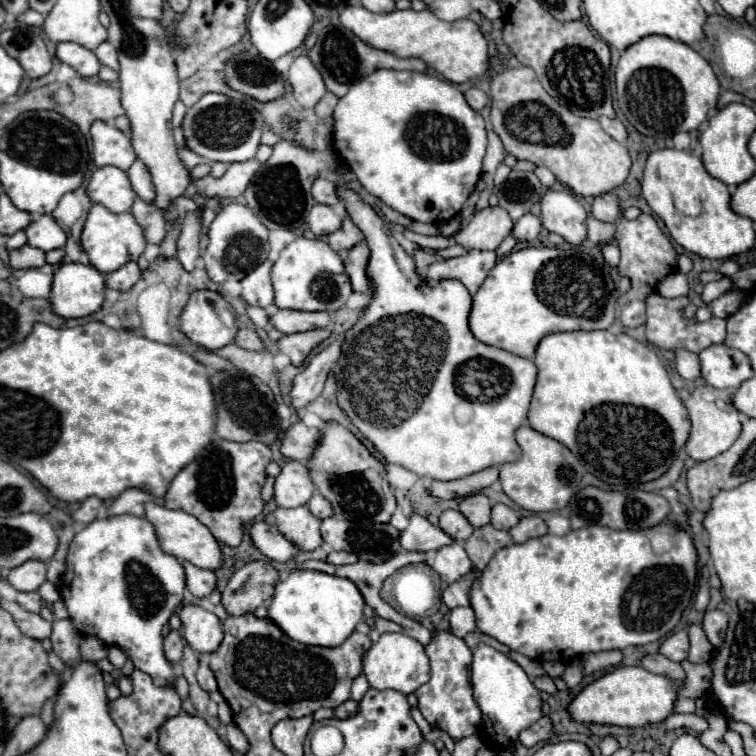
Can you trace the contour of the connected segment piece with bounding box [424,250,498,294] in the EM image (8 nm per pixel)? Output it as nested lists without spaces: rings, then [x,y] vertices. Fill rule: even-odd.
[[[468,250],[464,256],[430,264],[424,278],[428,280],[428,284],[436,284],[436,280],[442,278],[456,278],[468,288],[470,294],[474,294],[496,264],[496,260],[498,256],[494,250]]]

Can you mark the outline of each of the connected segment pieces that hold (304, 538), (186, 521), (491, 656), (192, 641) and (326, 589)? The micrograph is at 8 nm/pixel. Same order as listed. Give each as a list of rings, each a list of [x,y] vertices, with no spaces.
[[[306,506],[298,508],[276,508],[272,512],[276,528],[290,540],[300,552],[310,552],[322,546],[320,520],[314,518]]]
[[[146,504],[146,518],[154,524],[164,552],[176,556],[180,562],[190,562],[204,570],[218,570],[222,566],[224,554],[220,542],[210,534],[210,530],[196,516],[182,510],[170,510],[160,504]]]
[[[480,644],[474,648],[472,660],[472,688],[474,698],[484,716],[484,734],[486,738],[500,748],[514,746],[518,742],[518,732],[534,724],[542,716],[540,692],[530,682],[528,674],[506,654],[494,650],[492,646]]]
[[[186,604],[182,606],[178,616],[182,620],[180,634],[194,650],[198,650],[200,654],[210,654],[220,646],[224,634],[216,614],[204,610],[202,606]]]
[[[292,570],[284,580],[276,584],[276,592],[272,598],[272,604],[268,606],[268,618],[286,634],[292,636],[292,640],[300,640],[302,644],[312,644],[312,646],[340,646],[356,628],[358,622],[364,620],[364,598],[356,584],[348,578],[340,576],[330,576],[324,572],[312,572],[312,570]]]

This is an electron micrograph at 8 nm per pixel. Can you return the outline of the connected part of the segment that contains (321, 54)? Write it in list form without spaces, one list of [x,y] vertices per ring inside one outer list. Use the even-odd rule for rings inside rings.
[[[326,26],[318,34],[318,42],[314,44],[314,48],[308,50],[308,58],[312,60],[312,64],[322,74],[326,88],[330,92],[334,92],[336,96],[344,96],[348,92],[348,88],[350,88],[352,82],[356,82],[356,80],[372,74],[376,68],[416,70],[416,72],[426,72],[428,70],[428,66],[420,58],[400,58],[400,56],[394,56],[390,52],[372,48],[372,46],[368,46],[366,42],[362,42],[354,32],[350,32],[344,26]]]

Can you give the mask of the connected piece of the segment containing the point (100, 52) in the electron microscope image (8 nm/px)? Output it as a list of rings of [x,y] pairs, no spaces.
[[[102,42],[94,52],[96,52],[98,60],[100,60],[104,66],[108,66],[108,68],[112,68],[112,70],[118,70],[118,56],[116,56],[116,48],[112,48],[110,42]]]

